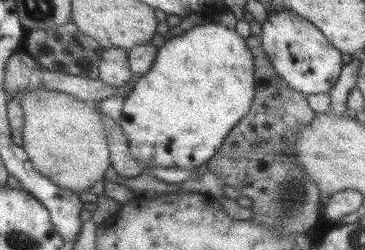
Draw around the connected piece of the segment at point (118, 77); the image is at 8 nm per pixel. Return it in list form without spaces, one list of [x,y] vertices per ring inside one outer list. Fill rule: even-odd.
[[[116,47],[103,49],[97,68],[97,79],[111,88],[123,86],[132,75],[127,62],[127,52]]]

